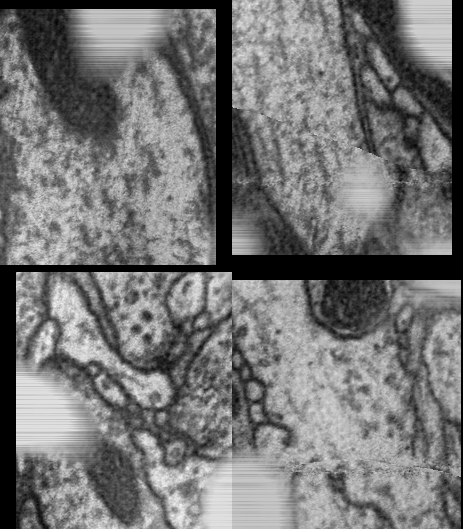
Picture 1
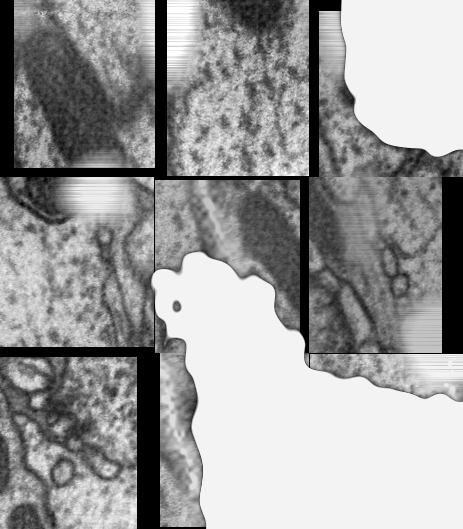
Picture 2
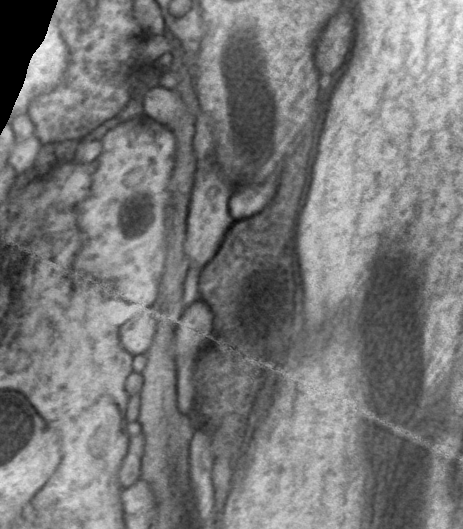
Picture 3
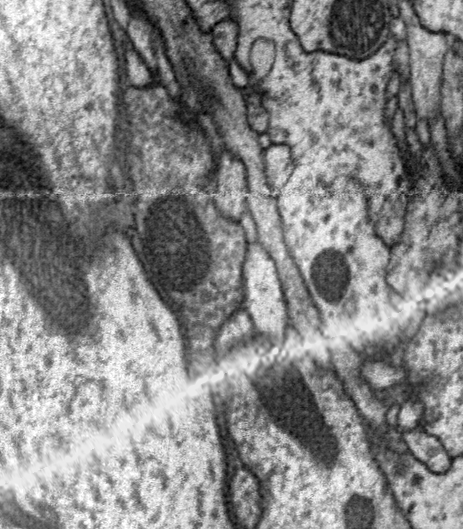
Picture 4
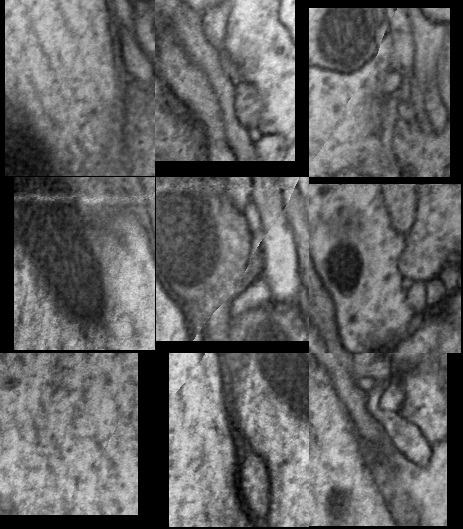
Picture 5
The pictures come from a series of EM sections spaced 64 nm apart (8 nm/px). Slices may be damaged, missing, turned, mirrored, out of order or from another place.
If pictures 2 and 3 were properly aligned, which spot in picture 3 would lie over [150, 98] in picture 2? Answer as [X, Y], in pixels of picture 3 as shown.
[324, 298]

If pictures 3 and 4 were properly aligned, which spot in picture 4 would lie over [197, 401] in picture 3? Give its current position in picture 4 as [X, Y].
[193, 131]

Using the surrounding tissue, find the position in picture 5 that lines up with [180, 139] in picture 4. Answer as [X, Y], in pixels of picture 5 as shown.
[170, 130]

